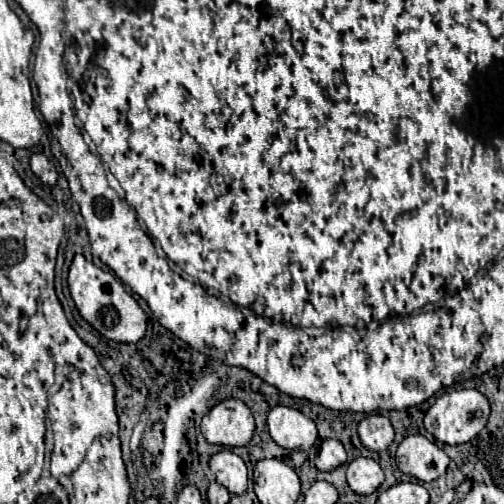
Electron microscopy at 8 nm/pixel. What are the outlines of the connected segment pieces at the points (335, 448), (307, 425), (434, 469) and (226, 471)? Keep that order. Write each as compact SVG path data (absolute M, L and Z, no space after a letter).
M323 440L315 456L315 466L321 472L329 472L347 462L347 452L339 440Z
M275 406L267 416L267 428L275 444L287 450L305 452L317 440L315 422L295 408Z
M421 434L407 436L397 448L397 466L401 472L419 478L421 482L433 482L445 474L449 456L431 440Z
M231 450L217 452L209 462L215 480L229 490L229 494L245 494L247 490L247 466Z

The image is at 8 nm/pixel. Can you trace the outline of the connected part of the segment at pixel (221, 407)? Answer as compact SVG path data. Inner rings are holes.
M223 400L201 420L201 434L209 444L235 448L249 444L255 420L241 400Z

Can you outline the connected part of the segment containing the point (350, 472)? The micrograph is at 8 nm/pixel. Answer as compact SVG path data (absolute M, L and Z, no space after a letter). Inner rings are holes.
M355 458L347 466L347 482L355 494L369 496L383 482L383 468L371 458Z

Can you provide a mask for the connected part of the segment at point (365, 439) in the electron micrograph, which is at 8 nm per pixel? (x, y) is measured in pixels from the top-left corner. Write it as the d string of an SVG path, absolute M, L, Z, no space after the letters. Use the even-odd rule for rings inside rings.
M369 414L359 422L361 444L371 452L385 452L395 440L395 430L387 416Z

